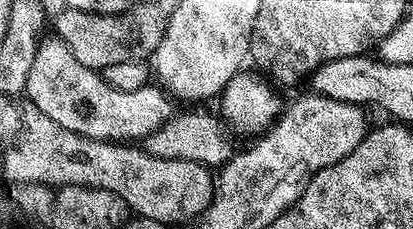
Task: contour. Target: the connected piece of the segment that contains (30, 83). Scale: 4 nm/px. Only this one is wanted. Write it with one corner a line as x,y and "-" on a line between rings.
44,39
39,49
40,55
47,57
46,70
41,64
32,68
25,88
28,100
39,106
51,122
59,122
59,126
72,132
83,129
84,136
92,140
141,142
174,118
174,101
164,87
146,86
130,92
115,90
103,79
100,71
83,66
62,40
52,39

